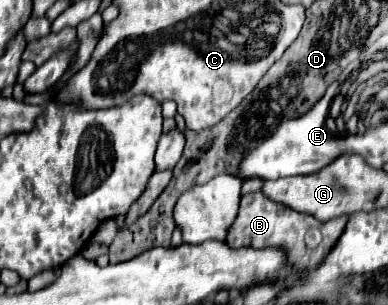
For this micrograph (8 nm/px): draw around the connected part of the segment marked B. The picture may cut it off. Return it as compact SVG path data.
M262 192L246 194L240 202L240 212L236 218L236 226L230 226L228 232L228 246L240 248L240 246L252 246L252 248L266 248L266 246L284 246L288 250L288 258L296 268L314 268L324 254L336 244L340 234L344 232L348 216L338 216L336 220L320 222L314 216L308 216L304 212L296 212L288 208L286 204L276 204L274 200L268 200Z

